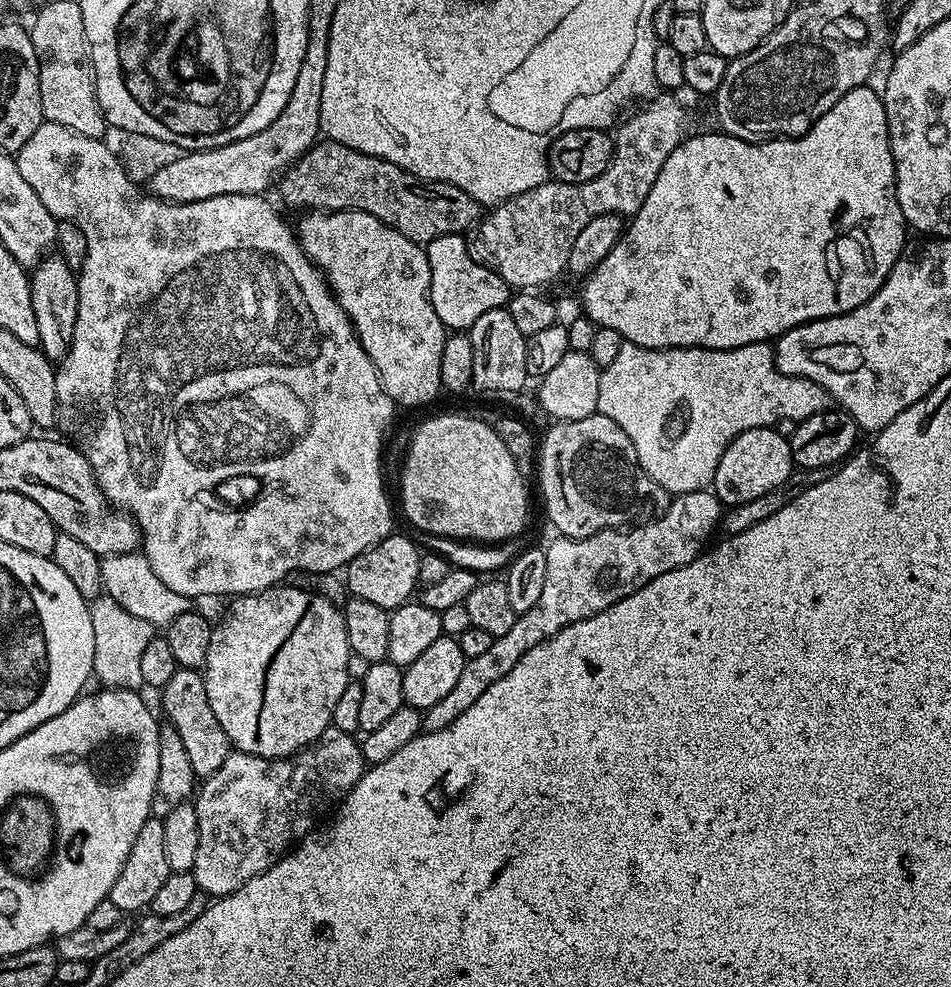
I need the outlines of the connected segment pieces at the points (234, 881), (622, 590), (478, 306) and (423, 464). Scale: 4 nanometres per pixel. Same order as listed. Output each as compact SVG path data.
M331 726L320 735L317 743L309 744L307 748L278 760L262 758L261 756L237 752L235 750L229 751L226 762L222 762L222 766L218 766L218 770L214 770L214 774L203 777L202 783L199 785L198 791L194 796L196 813L198 814L198 834L200 835L200 841L198 842L198 858L194 858L194 868L191 874L196 880L197 889L209 898L229 896L234 890L238 890L238 886L246 886L246 882L250 882L250 878L254 878L258 874L270 870L270 866L274 866L279 862L289 849L299 844L309 832L313 831L323 821L320 819L328 811L329 815L339 805L346 793L360 781L365 771L366 765L364 755L360 752L360 740L353 733L343 732Z
M711 490L673 495L669 500L672 501L668 509L649 524L637 523L627 530L608 528L581 540L557 535L556 540L546 544L546 586L542 586L538 603L519 613L510 631L495 637L486 654L465 660L462 674L450 694L434 702L434 706L423 709L423 731L437 732L454 723L458 714L466 714L466 710L470 710L470 706L474 706L498 678L514 670L514 662L518 662L526 650L534 650L534 646L546 642L558 634L558 630L582 622L582 618L602 614L602 610L614 606L614 602L622 602L622 598L634 594L634 590L642 590L642 586L654 578L675 568L685 568L698 559L705 551L712 531L715 528L717 531L721 523L720 500Z
M457 234L434 238L426 251L430 262L430 302L434 306L434 314L442 318L445 329L468 330L472 323L486 310L494 310L507 305L510 289L506 281L500 277L487 263L475 264L468 248L464 245L465 237Z
M432 416L416 428L412 441L408 444L408 453L404 456L404 469L400 472L400 504L404 507L404 516L416 528L430 533L436 538L447 538L461 542L501 542L519 537L524 523L528 520L528 488L525 476L514 466L510 450L506 450L502 438L498 438L495 427L484 420L475 420L472 416Z

